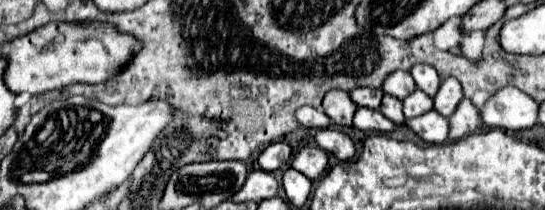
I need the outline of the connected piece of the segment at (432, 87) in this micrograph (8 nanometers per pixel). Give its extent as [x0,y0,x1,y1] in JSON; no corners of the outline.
[411,64,441,96]

